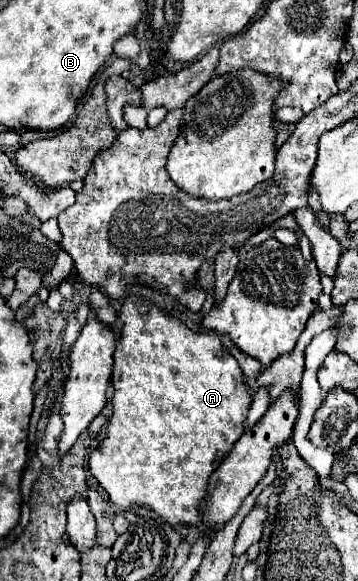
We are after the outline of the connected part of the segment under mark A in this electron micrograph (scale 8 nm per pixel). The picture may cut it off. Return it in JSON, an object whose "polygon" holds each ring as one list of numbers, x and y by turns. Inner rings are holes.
{"polygon":[[128,294,124,298,122,310,120,310,120,322,122,322,122,326,118,330,118,342,116,342,114,366,112,366,112,386,114,386,114,396,110,400,112,416,108,418,106,436,90,452,88,470,100,482,100,486,108,492,110,502,120,506,122,510,128,510,130,506,146,506,146,508,152,508,156,514,160,514,170,524,194,524,194,526,198,526,198,522,200,522,198,508,200,508,202,498,206,496,210,474,226,458,226,454,232,450,234,442,244,432,244,420,246,420,246,414,248,414,248,408,250,408,250,402,252,402,250,400,250,390,246,390,248,386,246,386,244,374,242,374,236,358,230,352,224,350,216,332,196,332,194,334,182,320,168,316,162,308,158,308,156,304,152,304,148,300,142,300,136,294]]}

